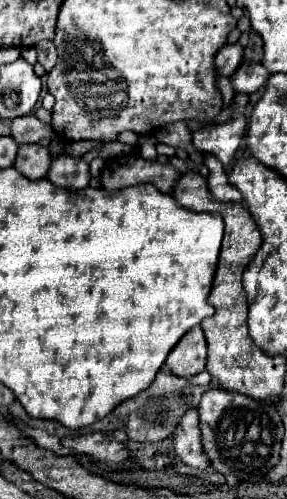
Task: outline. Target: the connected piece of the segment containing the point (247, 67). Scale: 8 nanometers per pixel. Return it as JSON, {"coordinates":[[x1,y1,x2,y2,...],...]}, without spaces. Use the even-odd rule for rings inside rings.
{"coordinates":[[250,62,250,64,242,64,236,74,232,76,232,84,234,84,234,90,236,92,246,92,246,94,252,94,256,90,260,90,266,82,268,82,270,74,268,70,258,64,258,62]]}

